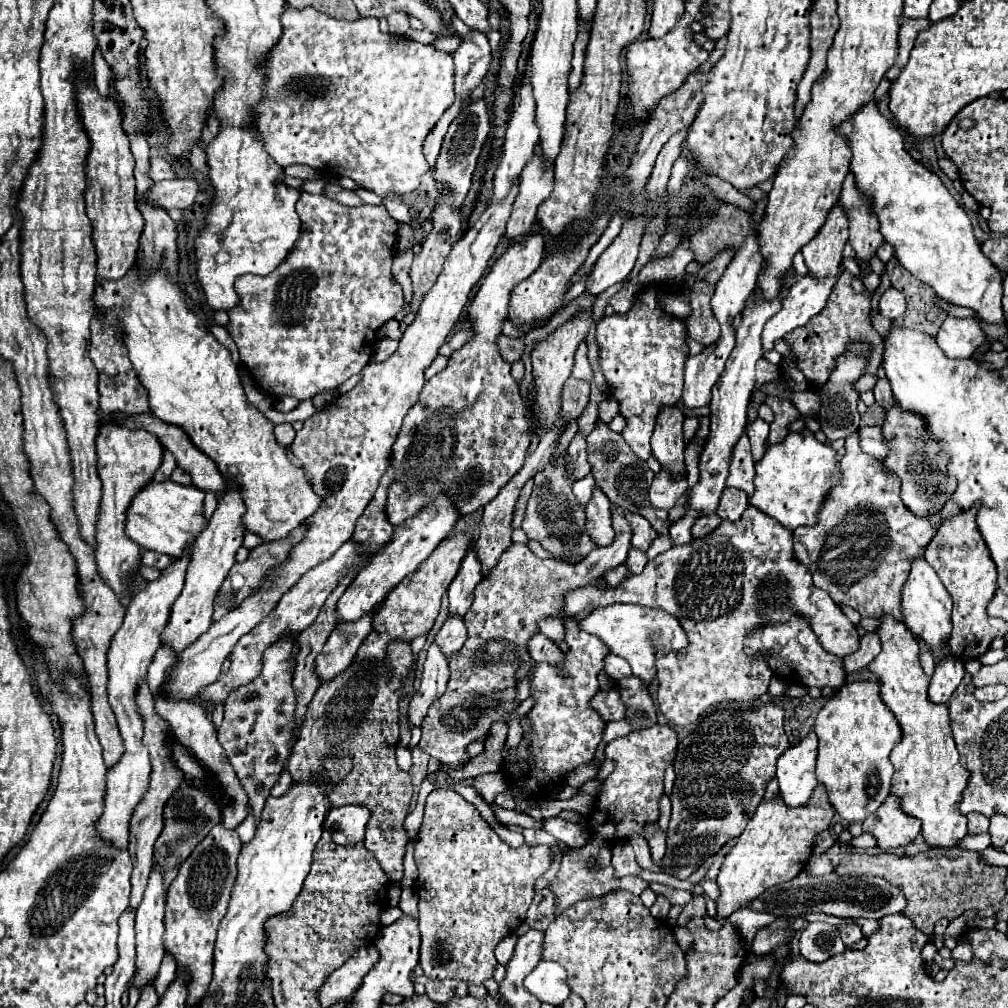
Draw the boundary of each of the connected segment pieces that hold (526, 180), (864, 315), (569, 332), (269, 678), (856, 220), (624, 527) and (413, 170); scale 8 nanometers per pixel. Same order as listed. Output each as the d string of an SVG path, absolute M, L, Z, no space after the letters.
M536 145L536 153L532 155L532 161L528 161L528 169L524 169L520 175L520 195L516 197L512 215L508 219L506 237L516 239L532 231L538 205L552 193L552 177L554 169L546 171L540 165L540 145Z
M844 271L840 275L840 281L836 283L836 287L832 289L832 295L828 299L826 309L822 313L818 313L816 317L812 317L804 327L798 327L792 333L786 333L782 337L792 347L792 355L796 359L796 365L804 373L806 381L812 387L822 387L828 383L828 377L830 377L832 369L836 367L836 359L848 349L848 345L854 345L854 343L870 345L868 369L864 369L864 373L874 375L878 371L878 367L882 363L884 339L870 325L870 297L872 297L872 290L879 287L880 281L880 275L870 272L865 280L865 287L868 291L866 293L854 293L854 289L850 285L852 275L848 271Z
M592 309L576 313L568 323L560 325L546 341L536 343L532 351L532 377L534 387L538 389L538 405L540 405L540 417L546 421L546 427L552 427L556 421L560 421L560 395L562 385L570 377L574 367L574 353L578 345L586 339L588 329L592 325Z
M282 637L276 645L270 645L264 653L264 669L260 677L256 677L250 685L244 685L236 691L230 693L226 707L224 707L224 723L218 729L218 741L226 751L226 757L230 759L232 767L236 769L236 777L240 779L246 795L250 809L254 813L256 825L260 821L262 807L266 799L270 797L272 785L278 781L288 757L290 757L290 739L292 739L292 725L294 725L294 709L296 709L296 699L294 699L294 689L292 689L292 671L290 671L290 651L292 651L294 639L292 637Z
M848 173L844 179L840 203L844 205L844 211L850 219L850 245L862 261L870 263L870 257L884 243L884 237L880 235L876 215L872 209L868 209L868 201L864 201L864 197L858 193L856 183L852 181L852 173Z
M622 511L612 513L612 527L616 531L616 539L610 547L602 547L592 551L582 563L578 565L568 565L562 561L554 559L538 559L526 545L522 543L512 543L512 547L506 549L506 553L500 557L498 565L492 569L488 577L484 577L478 587L476 587L476 599L470 611L464 617L466 629L468 629L468 639L464 643L464 649L456 653L456 657L450 659L450 681L446 693L440 697L440 701L434 701L430 707L424 723L422 723L422 739L420 739L420 749L428 753L430 757L436 757L448 767L456 767L458 763L466 763L466 747L476 741L478 737L488 735L490 725L494 721L506 721L506 715L518 707L516 703L516 679L514 673L516 669L524 663L530 661L530 655L526 651L528 639L538 633L538 621L546 617L560 617L560 603L564 601L564 593L568 589L584 587L584 585L594 585L592 581L596 577L602 577L606 569L614 569L620 565L620 561L626 561L628 549L630 549L630 539L632 539L632 527L628 521L624 521Z
M286 9L282 13L280 21L282 21L282 37L264 61L266 79L264 79L262 99L252 107L254 125L262 133L264 149L268 151L268 155L280 167L302 163L302 165L310 165L318 171L324 171L328 175L334 175L334 177L350 177L362 189L374 191L380 197L384 197L388 193L408 195L408 193L416 191L418 185L420 185L420 177L430 169L428 161L422 155L422 143L424 143L426 135L430 133L432 125L436 125L436 121L442 117L442 113L454 103L454 63L452 63L452 55L442 53L442 51L434 51L430 45L422 45L422 43L398 37L398 35L390 35L390 33L384 35L384 33L380 33L378 21L374 17L358 19L354 23L348 23L348 21L336 21L332 17L326 17L324 13L318 13L316 9L300 9L300 11L298 9Z

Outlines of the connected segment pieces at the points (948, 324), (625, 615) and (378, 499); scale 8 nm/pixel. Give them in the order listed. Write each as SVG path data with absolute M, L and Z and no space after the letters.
M946 317L938 331L936 341L946 357L968 359L982 345L988 343L988 335L982 331L982 327L974 317L968 317L968 319Z
M612 603L608 607L598 607L580 623L580 629L600 637L608 645L610 653L624 657L632 665L634 675L640 677L640 681L646 681L646 685L650 685L656 677L658 657L670 651L684 649L688 645L688 637L676 617L672 617L664 609L652 609L642 605Z
M390 465L384 477L380 479L378 491L374 493L372 501L368 503L368 509L364 509L362 517L356 521L356 529L352 537L356 537L356 541L360 541L364 549L376 549L376 551L382 549L394 533L394 527L384 513L386 499L388 499L388 487L392 485L392 481L394 481L394 469Z

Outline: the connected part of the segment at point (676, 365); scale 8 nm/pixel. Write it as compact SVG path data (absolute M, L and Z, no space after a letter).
M646 285L628 313L602 317L596 325L596 345L608 393L620 403L620 415L626 419L620 435L644 461L652 455L650 437L660 409L676 405L682 397L684 361L690 351L686 345L686 323L668 315L658 303L660 295L674 295L676 291L672 285Z

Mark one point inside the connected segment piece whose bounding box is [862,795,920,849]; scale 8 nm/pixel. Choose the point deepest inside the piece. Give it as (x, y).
(889, 825)

